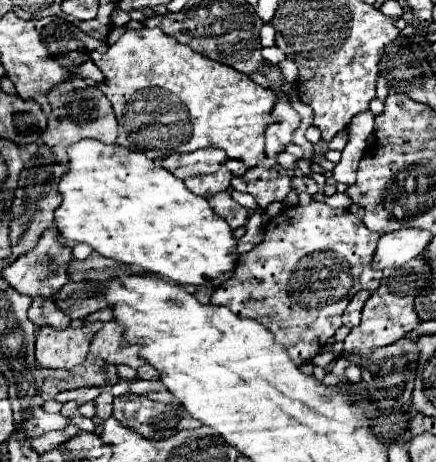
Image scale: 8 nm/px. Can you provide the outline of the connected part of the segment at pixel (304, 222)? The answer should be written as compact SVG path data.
M312 200L306 208L286 210L266 224L264 240L240 256L232 278L218 286L218 290L212 294L212 304L228 306L236 316L258 320L288 350L296 365L309 362L342 326L340 316L350 298L360 290L374 292L380 286L382 272L370 268L370 260L380 236L380 232L368 230L360 218L348 214L344 208L330 208L318 200Z

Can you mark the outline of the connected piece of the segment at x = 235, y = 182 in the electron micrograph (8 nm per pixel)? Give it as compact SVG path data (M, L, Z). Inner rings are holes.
M282 166L248 168L244 176L232 178L232 188L252 194L258 206L266 208L270 202L282 202L290 192L290 176Z

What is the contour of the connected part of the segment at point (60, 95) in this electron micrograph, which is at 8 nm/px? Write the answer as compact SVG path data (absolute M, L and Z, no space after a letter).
M70 78L62 84L56 84L46 96L52 106L52 114L50 114L46 132L42 132L42 144L54 152L58 162L66 164L68 162L66 146L80 142L82 138L96 138L104 144L116 142L116 136L118 136L116 116L114 116L114 110L110 108L110 100L106 100L106 96L98 86L90 86L82 78Z

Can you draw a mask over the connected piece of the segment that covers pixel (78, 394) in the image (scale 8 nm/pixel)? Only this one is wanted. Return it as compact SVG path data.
M83 387L60 392L56 400L60 402L75 401L79 406L97 398L101 393L100 387Z

